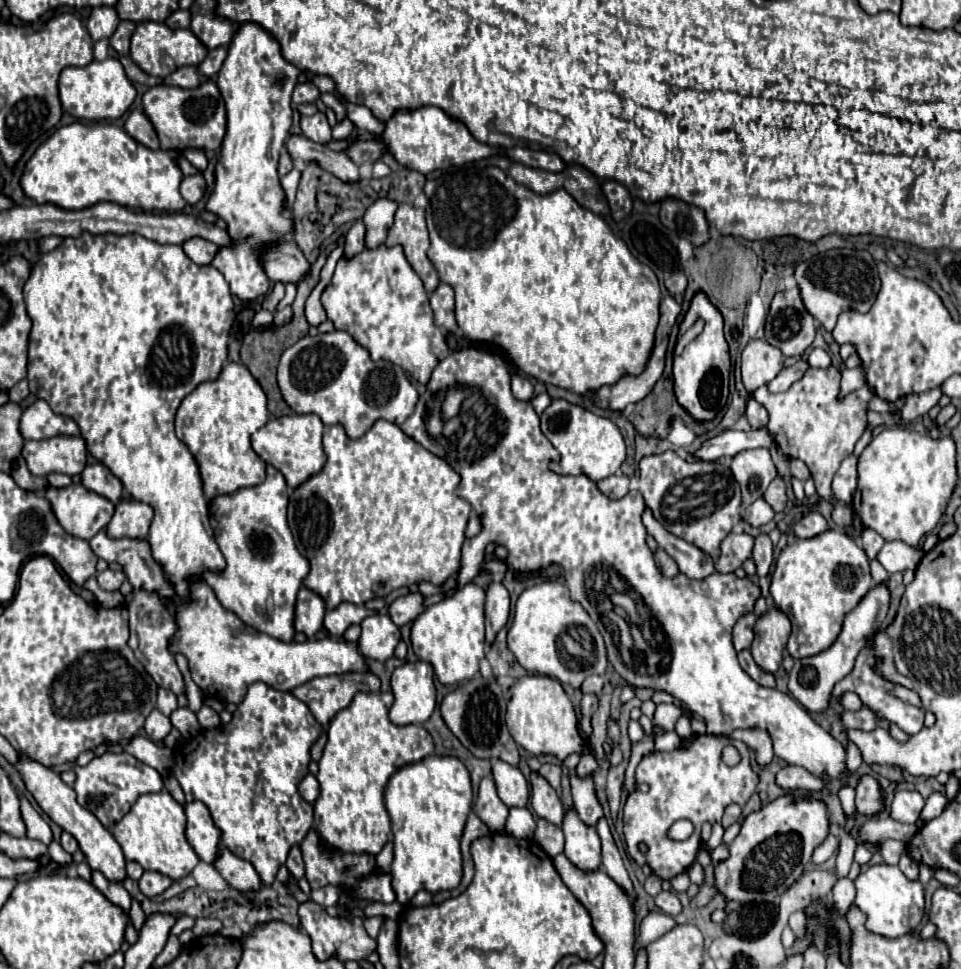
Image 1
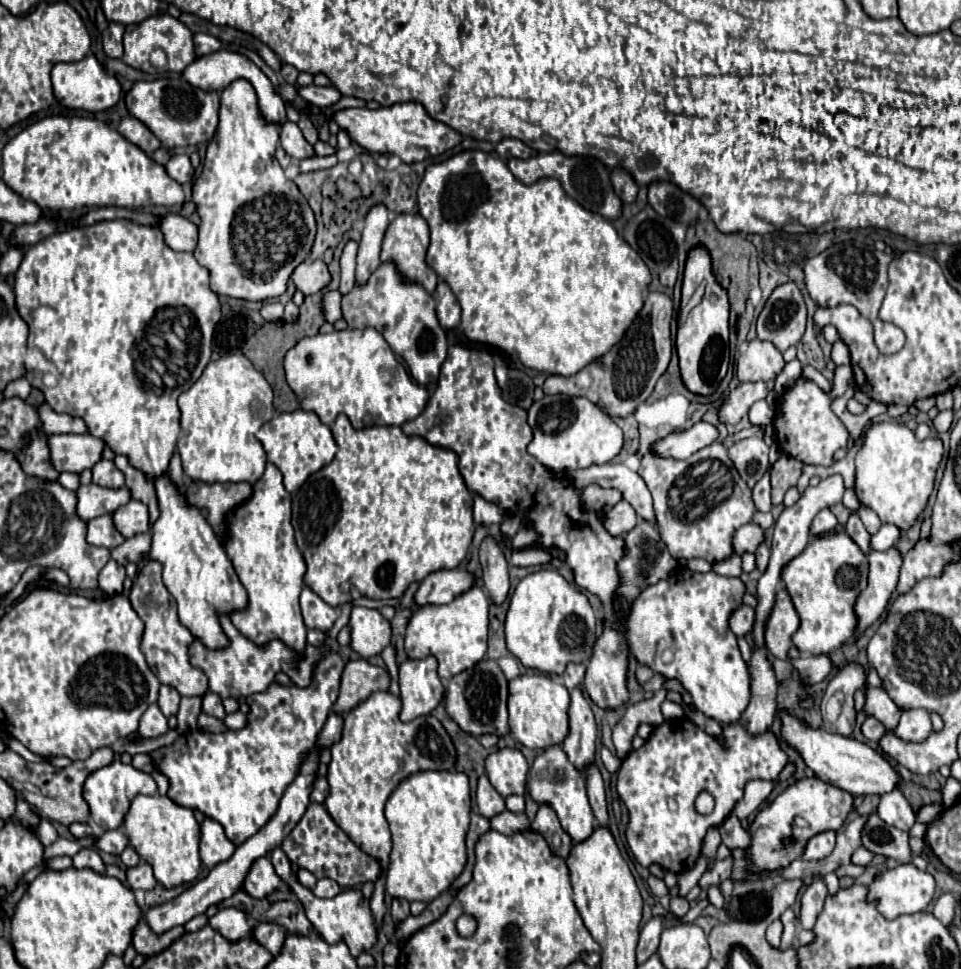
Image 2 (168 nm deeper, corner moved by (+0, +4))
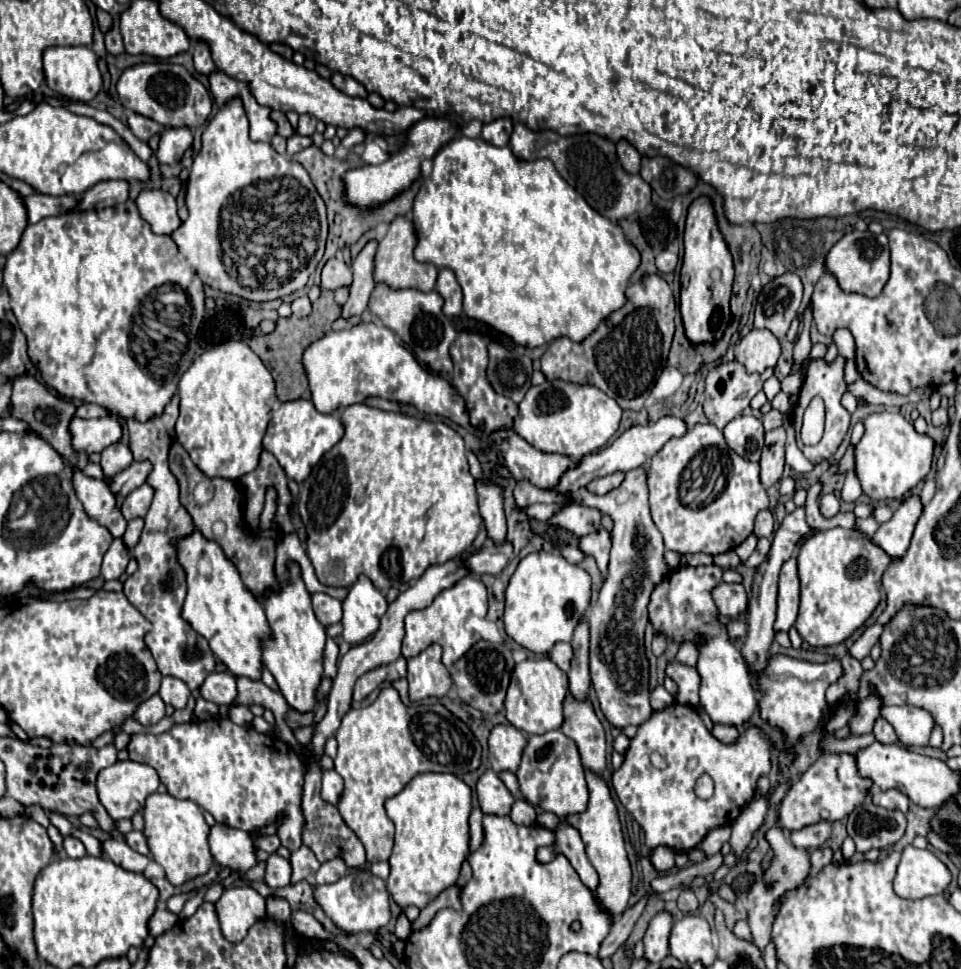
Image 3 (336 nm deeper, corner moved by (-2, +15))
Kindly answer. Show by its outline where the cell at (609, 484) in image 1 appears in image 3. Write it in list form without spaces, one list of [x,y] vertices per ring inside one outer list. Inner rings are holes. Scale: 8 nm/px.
[[[612,473],[608,477],[598,477],[596,481],[590,481],[586,485],[586,489],[592,491],[592,493],[596,493],[596,495],[604,495],[604,493],[620,487],[622,481],[624,481],[624,473]]]

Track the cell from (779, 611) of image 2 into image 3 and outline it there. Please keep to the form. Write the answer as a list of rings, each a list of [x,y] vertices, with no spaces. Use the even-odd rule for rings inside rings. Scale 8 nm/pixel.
[[[796,557],[788,559],[780,571],[778,583],[778,615],[774,623],[774,631],[788,631],[798,617],[798,573],[796,573]]]

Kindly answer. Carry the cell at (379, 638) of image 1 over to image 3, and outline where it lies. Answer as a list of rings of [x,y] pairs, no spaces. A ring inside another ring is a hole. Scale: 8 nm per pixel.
[[[362,575],[358,583],[350,587],[342,609],[342,637],[346,643],[358,645],[376,633],[380,619],[388,609],[388,603],[386,597],[370,583],[370,579]]]

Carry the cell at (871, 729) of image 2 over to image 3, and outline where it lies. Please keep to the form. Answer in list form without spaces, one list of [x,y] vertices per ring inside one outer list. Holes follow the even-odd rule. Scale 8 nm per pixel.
[[[878,717],[874,723],[874,735],[880,743],[898,743],[898,737],[896,737],[892,725],[888,721],[884,721],[882,717]]]

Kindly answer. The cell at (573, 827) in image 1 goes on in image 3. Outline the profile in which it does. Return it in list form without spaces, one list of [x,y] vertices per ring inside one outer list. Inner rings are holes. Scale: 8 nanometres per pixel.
[[[560,729],[548,731],[544,735],[532,735],[528,739],[522,763],[518,767],[518,783],[520,793],[528,803],[540,805],[544,811],[550,811],[558,817],[584,813],[588,807],[588,785],[580,753],[576,743],[568,739]]]

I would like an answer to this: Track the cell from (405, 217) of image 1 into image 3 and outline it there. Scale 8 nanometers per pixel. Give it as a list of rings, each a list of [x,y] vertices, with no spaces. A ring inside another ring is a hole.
[[[396,217],[392,225],[388,227],[388,233],[384,239],[378,243],[376,251],[376,261],[374,261],[374,279],[376,283],[388,283],[394,289],[404,289],[404,287],[414,287],[420,291],[432,291],[436,285],[438,269],[434,265],[422,265],[414,259],[414,249],[416,249],[418,233],[416,227],[408,217]]]

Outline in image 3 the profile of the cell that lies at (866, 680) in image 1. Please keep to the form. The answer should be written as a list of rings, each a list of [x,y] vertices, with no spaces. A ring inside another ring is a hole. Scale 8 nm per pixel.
[[[914,705],[884,707],[880,715],[894,727],[902,745],[928,745],[934,717],[926,709],[916,709]]]

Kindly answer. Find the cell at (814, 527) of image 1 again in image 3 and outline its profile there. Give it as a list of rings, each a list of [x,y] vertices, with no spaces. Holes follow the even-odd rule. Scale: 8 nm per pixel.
[[[824,495],[824,497],[820,497],[818,505],[820,505],[820,513],[822,513],[824,517],[828,517],[828,519],[834,517],[834,515],[840,511],[838,497],[834,497],[834,495]]]

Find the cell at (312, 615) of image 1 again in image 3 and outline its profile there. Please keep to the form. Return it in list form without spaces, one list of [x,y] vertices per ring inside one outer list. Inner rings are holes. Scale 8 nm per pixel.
[[[312,593],[312,607],[314,607],[316,619],[324,627],[330,627],[342,619],[342,603],[326,593]]]

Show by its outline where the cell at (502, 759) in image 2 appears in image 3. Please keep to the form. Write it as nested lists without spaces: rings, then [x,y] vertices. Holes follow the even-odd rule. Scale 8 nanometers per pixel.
[[[496,725],[488,737],[488,761],[496,773],[516,773],[526,737],[512,725]]]

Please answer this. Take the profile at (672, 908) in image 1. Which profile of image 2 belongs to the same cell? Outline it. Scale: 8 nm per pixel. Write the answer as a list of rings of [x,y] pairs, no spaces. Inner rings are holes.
[[[672,896],[672,898],[670,898],[670,910],[672,910],[672,914],[674,914],[674,916],[682,918],[682,916],[690,910],[690,904],[688,904],[688,900],[686,900],[686,898]]]

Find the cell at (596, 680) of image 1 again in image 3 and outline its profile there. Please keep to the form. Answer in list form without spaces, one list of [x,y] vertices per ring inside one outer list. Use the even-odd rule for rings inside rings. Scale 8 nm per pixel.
[[[556,643],[548,657],[550,657],[562,671],[568,673],[568,671],[570,671],[572,655],[574,655],[574,651],[572,651],[572,645],[570,645],[570,643]]]

